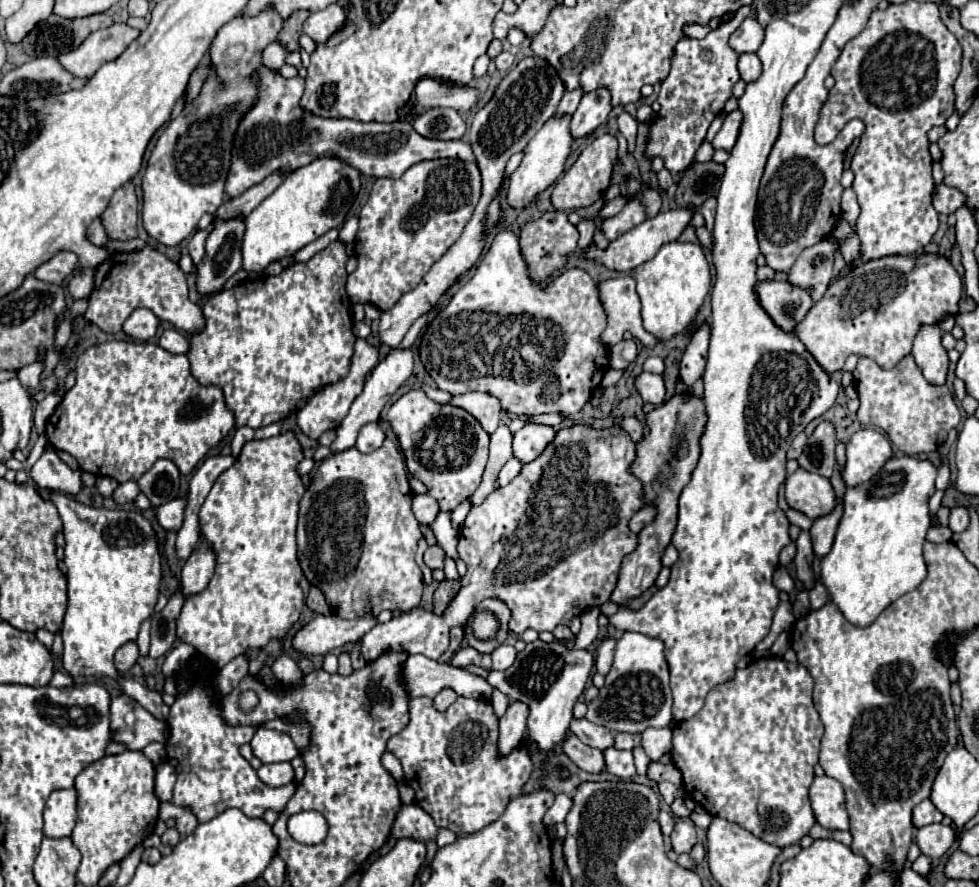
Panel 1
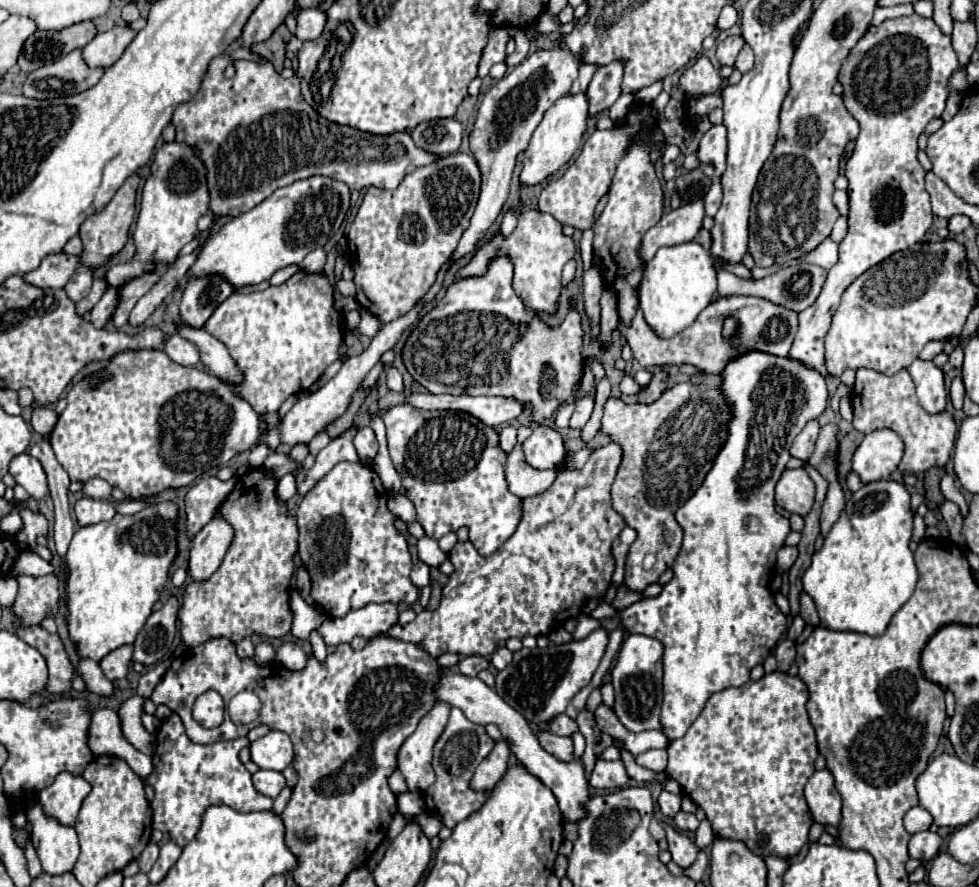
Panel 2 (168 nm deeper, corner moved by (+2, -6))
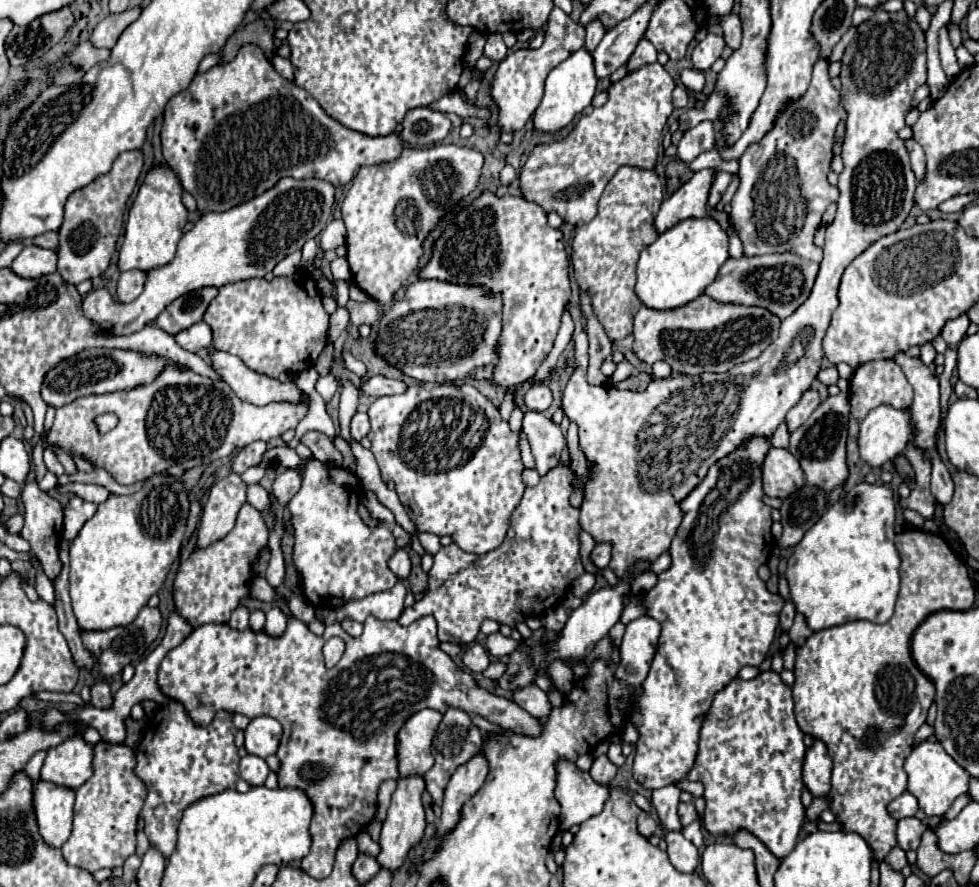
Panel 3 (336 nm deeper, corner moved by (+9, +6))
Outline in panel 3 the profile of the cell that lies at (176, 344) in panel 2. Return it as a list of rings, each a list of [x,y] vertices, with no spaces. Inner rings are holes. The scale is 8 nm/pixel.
[[[197,322],[187,330],[181,330],[175,336],[177,344],[189,352],[197,352],[201,348],[209,348],[211,346],[211,328],[205,322]]]

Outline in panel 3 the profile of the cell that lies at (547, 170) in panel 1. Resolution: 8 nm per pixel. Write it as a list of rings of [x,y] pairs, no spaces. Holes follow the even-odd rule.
[[[581,48],[549,72],[547,82],[545,82],[545,96],[533,116],[533,128],[537,132],[557,134],[565,126],[569,126],[573,122],[573,118],[577,114],[581,114],[583,108],[587,108],[591,104],[595,88],[597,88],[597,78],[595,78],[595,70],[593,70],[593,56],[591,56],[591,52]]]

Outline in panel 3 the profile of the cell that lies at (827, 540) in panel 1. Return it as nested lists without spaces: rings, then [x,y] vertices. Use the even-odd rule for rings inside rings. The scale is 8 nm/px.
[[[845,392],[837,396],[829,396],[821,402],[809,420],[791,434],[789,452],[799,460],[807,484],[813,488],[821,488],[831,492],[833,488],[845,484],[849,472],[845,464],[845,440],[847,440],[847,420],[849,420],[849,396]]]

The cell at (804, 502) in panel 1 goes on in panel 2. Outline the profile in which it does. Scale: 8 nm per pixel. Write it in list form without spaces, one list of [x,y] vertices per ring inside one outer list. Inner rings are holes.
[[[786,468],[776,484],[776,504],[792,514],[806,516],[814,504],[814,490],[814,482],[804,468]]]

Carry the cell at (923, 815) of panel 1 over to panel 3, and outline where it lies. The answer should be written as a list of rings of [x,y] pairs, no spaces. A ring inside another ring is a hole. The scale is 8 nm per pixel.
[[[903,792],[899,798],[895,798],[891,804],[889,804],[889,814],[895,818],[895,820],[901,820],[901,818],[909,818],[909,816],[915,816],[917,810],[919,810],[919,804],[917,804],[917,798],[911,794],[911,792]]]

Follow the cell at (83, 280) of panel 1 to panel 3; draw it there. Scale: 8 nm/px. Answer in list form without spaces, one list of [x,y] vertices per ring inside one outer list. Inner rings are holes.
[[[141,150],[121,152],[113,162],[109,174],[99,176],[93,184],[73,192],[65,204],[65,220],[59,228],[59,264],[57,272],[67,284],[79,284],[89,278],[97,278],[107,266],[115,252],[117,238],[123,228],[123,214],[127,210],[129,196],[135,190],[137,178],[143,170]]]

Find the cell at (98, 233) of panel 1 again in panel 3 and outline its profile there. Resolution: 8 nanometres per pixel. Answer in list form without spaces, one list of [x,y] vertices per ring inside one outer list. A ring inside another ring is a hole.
[[[45,232],[45,234],[37,236],[37,238],[33,238],[33,242],[35,242],[37,246],[41,246],[41,248],[57,250],[57,246],[59,246],[59,234],[57,234],[57,232]]]

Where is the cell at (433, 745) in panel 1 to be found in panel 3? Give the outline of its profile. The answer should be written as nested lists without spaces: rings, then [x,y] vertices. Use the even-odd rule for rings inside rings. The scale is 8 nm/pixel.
[[[449,708],[445,714],[443,714],[443,720],[437,728],[437,734],[433,738],[433,756],[435,756],[435,766],[431,768],[431,772],[425,774],[425,786],[427,786],[427,792],[433,796],[433,802],[437,806],[443,804],[443,794],[445,794],[445,786],[451,778],[451,774],[455,772],[457,766],[465,764],[473,754],[477,754],[481,748],[485,746],[485,736],[481,734],[481,730],[471,722],[471,716],[461,710],[461,708]],[[463,738],[465,738],[465,756],[459,756],[461,750],[463,750]]]

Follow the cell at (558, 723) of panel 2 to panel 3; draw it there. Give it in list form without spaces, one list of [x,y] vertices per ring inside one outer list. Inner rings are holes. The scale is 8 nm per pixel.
[[[535,684],[533,688],[521,688],[521,692],[515,692],[515,704],[519,704],[523,710],[527,710],[531,716],[539,720],[545,720],[553,708],[547,692],[543,692]]]

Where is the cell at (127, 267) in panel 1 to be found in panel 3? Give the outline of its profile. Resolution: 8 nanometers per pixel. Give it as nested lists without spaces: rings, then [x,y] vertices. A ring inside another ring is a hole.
[[[213,348],[211,352],[213,370],[225,380],[231,390],[251,404],[269,404],[273,400],[301,400],[303,392],[293,382],[279,382],[249,370],[239,356]]]

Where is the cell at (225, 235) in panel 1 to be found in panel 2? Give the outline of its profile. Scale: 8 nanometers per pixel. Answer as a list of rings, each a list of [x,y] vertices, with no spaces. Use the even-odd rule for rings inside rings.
[[[220,276],[190,280],[180,302],[180,322],[190,328],[202,328],[232,292],[232,286]]]

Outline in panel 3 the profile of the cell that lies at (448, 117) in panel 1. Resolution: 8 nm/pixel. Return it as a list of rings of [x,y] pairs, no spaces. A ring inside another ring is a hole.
[[[413,108],[405,114],[401,126],[403,126],[401,130],[403,140],[419,148],[441,142],[451,130],[451,120],[447,118],[447,114],[431,108]]]

